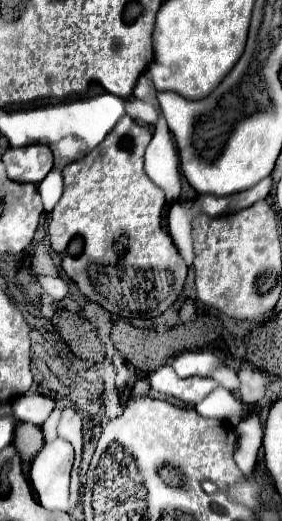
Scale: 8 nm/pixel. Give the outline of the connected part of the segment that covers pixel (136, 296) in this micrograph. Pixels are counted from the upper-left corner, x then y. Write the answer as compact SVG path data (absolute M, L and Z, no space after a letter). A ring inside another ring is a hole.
M123 115L101 145L81 161L63 169L65 191L55 205L49 223L49 241L53 251L63 259L63 271L77 283L87 299L125 319L153 319L167 311L181 295L187 277L187 265L163 227L165 193L143 171L143 153L149 141L151 133L137 125L129 115Z

